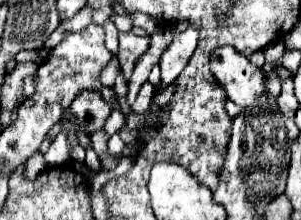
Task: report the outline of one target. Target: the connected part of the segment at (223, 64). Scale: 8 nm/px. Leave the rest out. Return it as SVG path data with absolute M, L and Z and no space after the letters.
M219 47L211 55L211 71L227 97L241 107L257 107L265 91L265 73L233 47Z

